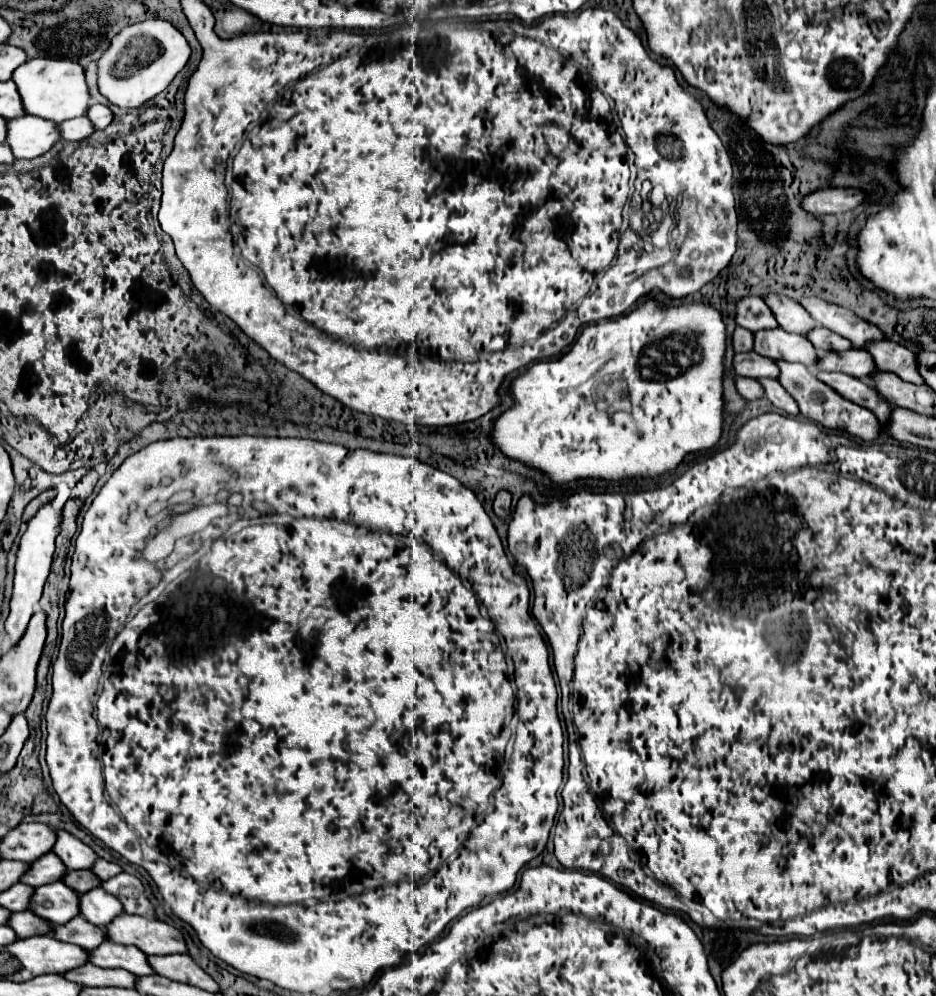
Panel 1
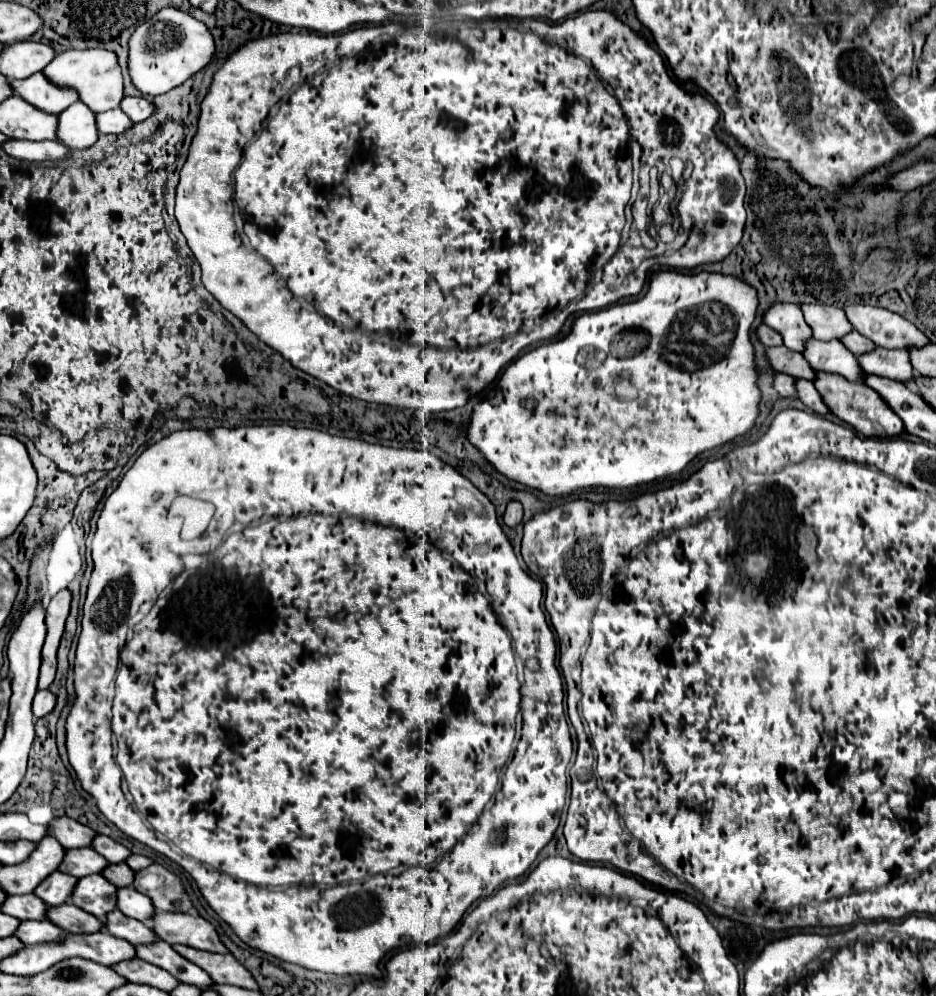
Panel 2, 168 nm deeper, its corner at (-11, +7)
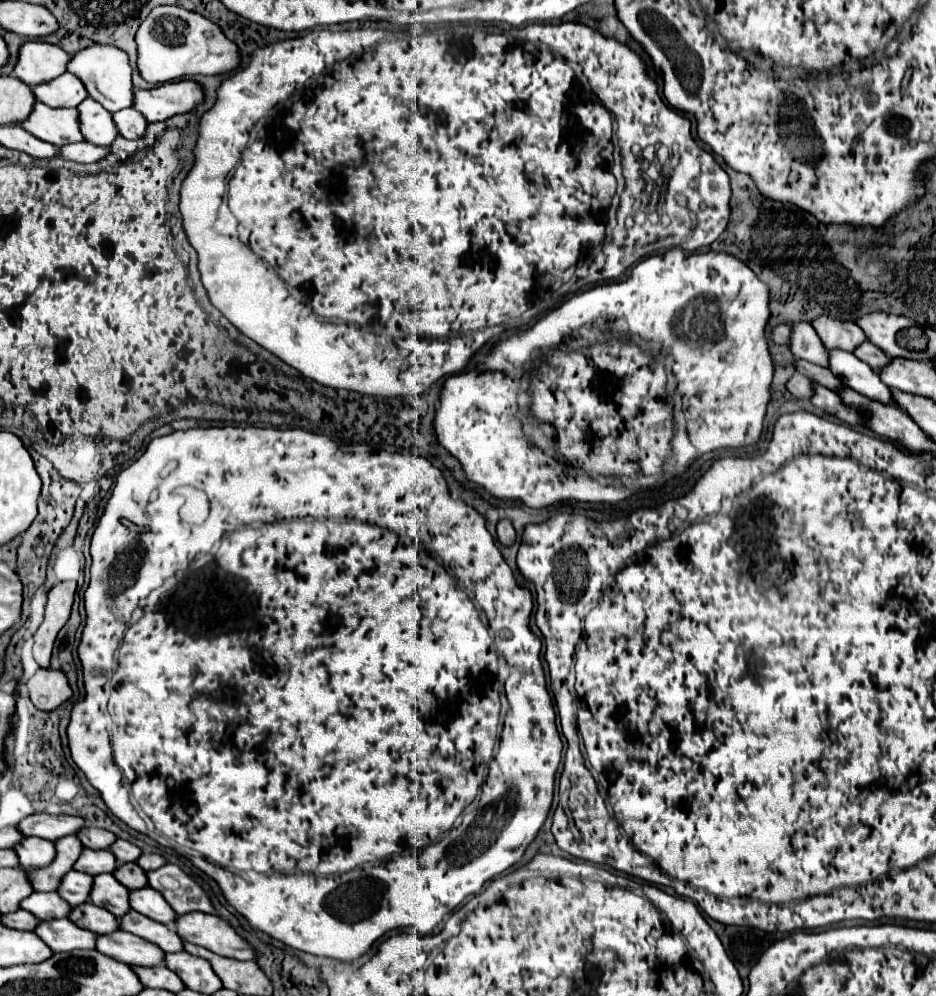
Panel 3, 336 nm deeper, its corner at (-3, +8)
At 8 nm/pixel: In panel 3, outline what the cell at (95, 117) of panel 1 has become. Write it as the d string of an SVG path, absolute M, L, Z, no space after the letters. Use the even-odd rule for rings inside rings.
M172 81L154 89L136 89L136 105L150 123L190 113L204 103L204 89L196 81Z

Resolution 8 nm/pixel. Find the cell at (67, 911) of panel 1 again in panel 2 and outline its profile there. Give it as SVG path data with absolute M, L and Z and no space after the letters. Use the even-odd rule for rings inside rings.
M100 874L84 876L76 882L70 902L88 914L94 914L96 918L104 918L108 910L116 908L116 886L112 886Z

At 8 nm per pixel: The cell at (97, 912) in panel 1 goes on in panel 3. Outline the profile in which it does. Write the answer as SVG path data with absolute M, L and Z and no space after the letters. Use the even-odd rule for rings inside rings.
M144 887L144 889L132 891L130 905L134 911L144 913L146 917L160 921L164 925L170 925L176 921L176 911L170 907L170 903L156 889Z

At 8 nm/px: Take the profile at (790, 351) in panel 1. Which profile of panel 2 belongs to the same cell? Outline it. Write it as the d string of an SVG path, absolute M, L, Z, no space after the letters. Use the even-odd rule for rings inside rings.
M810 338L808 344L804 346L802 356L808 360L808 364L814 370L840 374L850 380L860 380L860 374L864 374L856 362L856 356L840 340L822 342L822 340Z

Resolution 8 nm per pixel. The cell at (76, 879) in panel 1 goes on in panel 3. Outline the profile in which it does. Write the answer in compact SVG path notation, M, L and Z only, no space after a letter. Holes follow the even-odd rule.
M124 863L120 865L120 869L116 869L114 877L126 885L128 889L142 889L142 887L148 887L148 877L146 877L146 871L138 865L138 863Z

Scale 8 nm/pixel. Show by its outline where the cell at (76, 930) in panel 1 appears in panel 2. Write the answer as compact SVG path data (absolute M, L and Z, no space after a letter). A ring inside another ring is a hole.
M112 910L106 914L104 918L104 928L116 936L116 938L122 938L122 940L128 940L130 944L146 944L146 942L154 942L156 936L154 932L144 924L144 922L138 922L134 918L128 918L124 914L120 914L120 910Z

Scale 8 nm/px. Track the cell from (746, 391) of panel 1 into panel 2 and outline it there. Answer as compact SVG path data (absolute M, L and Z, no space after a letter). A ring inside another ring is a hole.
M776 372L774 374L774 388L780 396L794 396L794 378L788 376L788 374L780 374Z

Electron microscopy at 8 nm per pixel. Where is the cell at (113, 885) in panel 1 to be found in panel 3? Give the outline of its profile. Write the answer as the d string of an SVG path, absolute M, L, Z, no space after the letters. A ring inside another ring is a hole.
M168 863L156 871L150 871L148 881L150 887L158 889L166 897L166 901L178 915L186 915L192 911L214 913L210 895L178 865Z

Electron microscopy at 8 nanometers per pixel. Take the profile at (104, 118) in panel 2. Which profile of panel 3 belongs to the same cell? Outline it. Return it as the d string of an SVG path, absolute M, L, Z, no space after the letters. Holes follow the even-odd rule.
M132 107L122 109L118 113L112 113L112 119L116 121L116 125L120 129L120 135L124 139L140 139L146 133L146 127L148 127L146 117Z

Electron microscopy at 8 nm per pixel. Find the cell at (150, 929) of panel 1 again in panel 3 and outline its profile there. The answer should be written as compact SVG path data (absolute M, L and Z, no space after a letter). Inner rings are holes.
M208 913L180 915L176 919L176 933L180 933L184 941L202 945L222 957L240 961L254 961L258 957L252 945L244 937L240 937L228 921L220 919L218 915Z

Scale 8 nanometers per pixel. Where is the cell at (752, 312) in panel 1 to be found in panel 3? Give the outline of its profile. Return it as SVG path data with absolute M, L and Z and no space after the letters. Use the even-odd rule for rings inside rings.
M792 325L792 327L794 327L792 341L790 341L792 353L794 353L798 359L810 361L810 363L814 363L814 365L828 367L828 363L830 363L830 353L828 353L828 349L824 347L824 343L820 341L820 337L818 337L818 333L814 331L814 327L812 327L812 325Z

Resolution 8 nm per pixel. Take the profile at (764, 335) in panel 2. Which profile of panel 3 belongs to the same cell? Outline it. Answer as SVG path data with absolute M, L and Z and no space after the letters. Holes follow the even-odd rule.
M778 325L772 331L772 341L776 341L776 343L788 343L790 335L792 335L792 325Z

